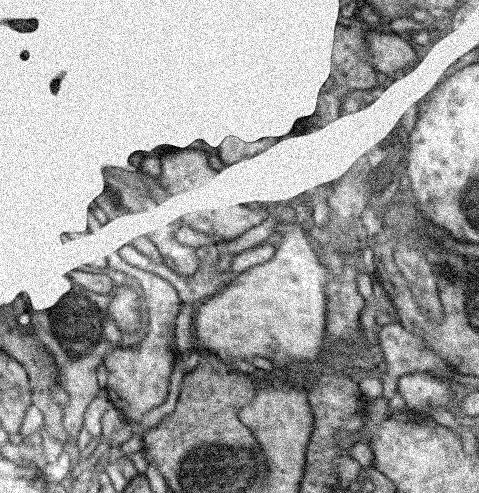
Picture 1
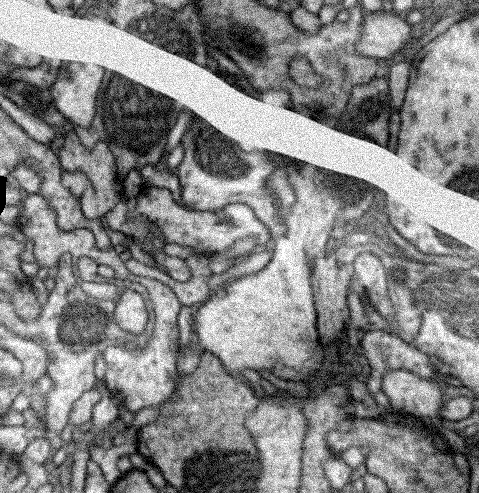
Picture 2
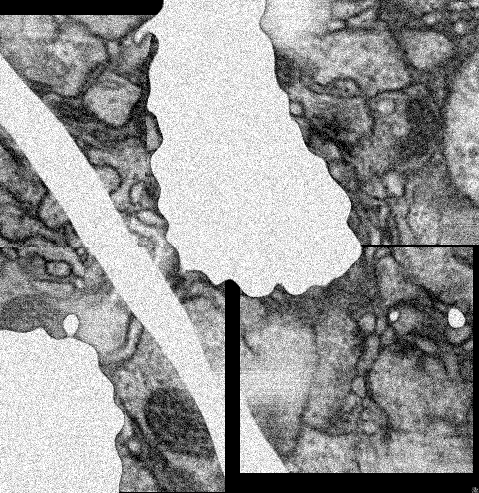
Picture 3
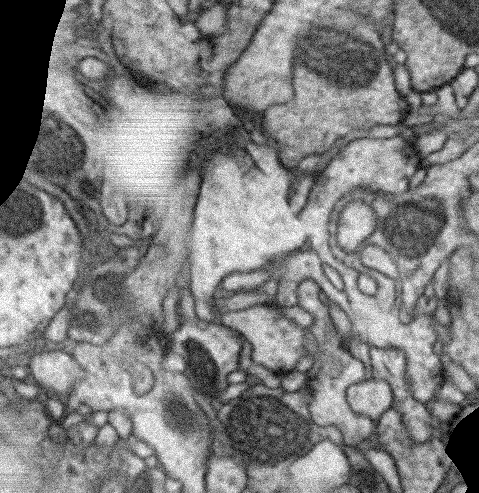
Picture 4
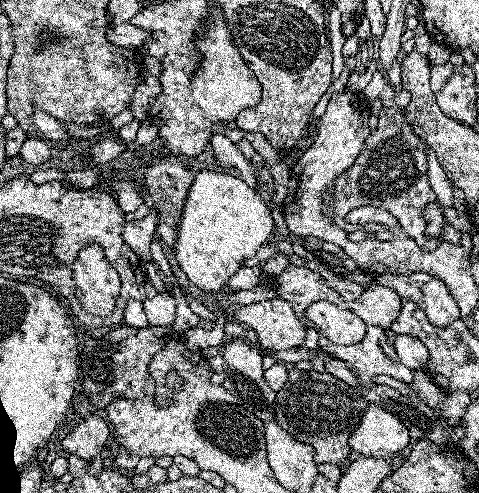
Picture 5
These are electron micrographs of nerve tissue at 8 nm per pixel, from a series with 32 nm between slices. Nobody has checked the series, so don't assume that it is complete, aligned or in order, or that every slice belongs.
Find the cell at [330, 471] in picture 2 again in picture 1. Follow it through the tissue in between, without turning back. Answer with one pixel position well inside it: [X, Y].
[349, 469]

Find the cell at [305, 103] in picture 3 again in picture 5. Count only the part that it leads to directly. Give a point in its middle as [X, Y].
[201, 419]

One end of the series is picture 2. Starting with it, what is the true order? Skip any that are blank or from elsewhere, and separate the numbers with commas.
2, 4, 1, 3, 5

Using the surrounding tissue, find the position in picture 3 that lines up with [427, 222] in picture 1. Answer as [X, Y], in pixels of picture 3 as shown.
[451, 193]

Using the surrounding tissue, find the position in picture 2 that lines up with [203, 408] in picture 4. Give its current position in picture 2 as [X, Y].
[223, 55]

